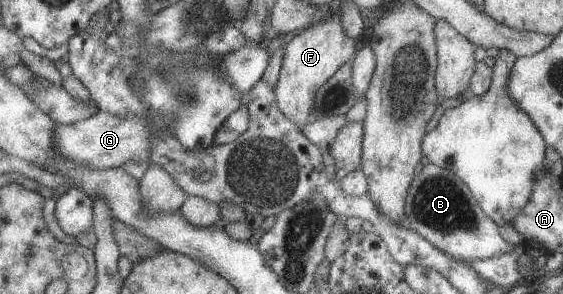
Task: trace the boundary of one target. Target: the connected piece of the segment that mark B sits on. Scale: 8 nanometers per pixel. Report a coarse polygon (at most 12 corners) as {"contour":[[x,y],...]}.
{"contour":[[431,162],[407,192],[413,230],[463,262],[515,245],[469,186]]}

